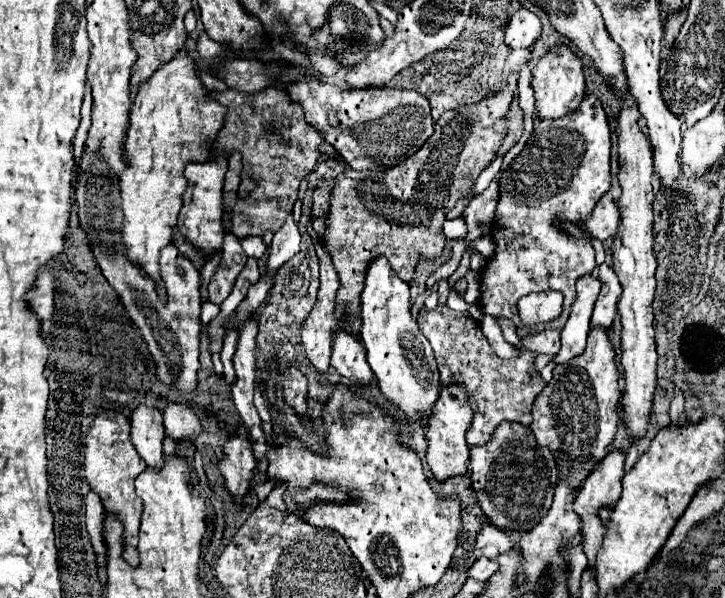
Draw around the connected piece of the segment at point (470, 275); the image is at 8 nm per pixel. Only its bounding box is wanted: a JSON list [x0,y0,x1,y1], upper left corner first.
[464,271,480,303]

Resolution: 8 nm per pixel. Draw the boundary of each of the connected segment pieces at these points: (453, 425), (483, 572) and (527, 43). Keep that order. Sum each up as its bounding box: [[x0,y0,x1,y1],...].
[[426,385,474,483],[468,557,498,581],[504,9,542,49]]

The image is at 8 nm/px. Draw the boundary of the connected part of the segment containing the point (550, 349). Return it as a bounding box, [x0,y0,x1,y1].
[522,329,560,355]

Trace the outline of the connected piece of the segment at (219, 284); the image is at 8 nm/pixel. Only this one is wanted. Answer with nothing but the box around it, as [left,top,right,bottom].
[208,233,246,305]

